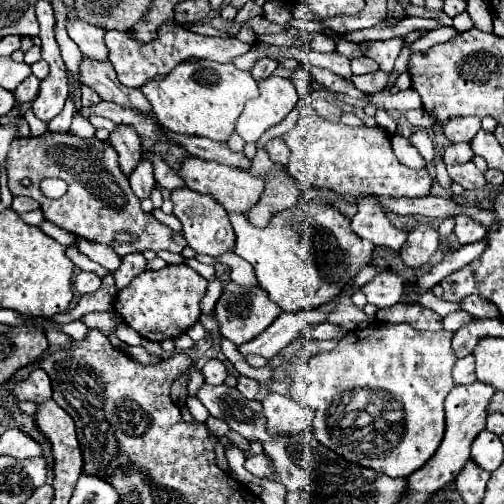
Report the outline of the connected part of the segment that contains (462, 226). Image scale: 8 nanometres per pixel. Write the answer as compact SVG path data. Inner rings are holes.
M464 214L456 218L456 228L454 228L454 232L456 232L460 244L478 242L478 240L482 240L482 238L488 234L484 226L480 226L478 222L468 218L468 216L464 216Z

